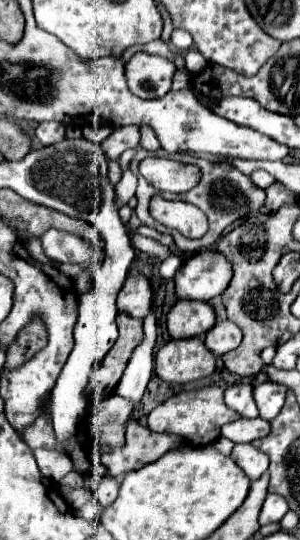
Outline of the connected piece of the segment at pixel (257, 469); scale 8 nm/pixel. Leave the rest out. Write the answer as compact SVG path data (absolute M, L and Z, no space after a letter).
M236 444L230 458L248 474L250 480L260 478L268 470L268 456L252 444Z

